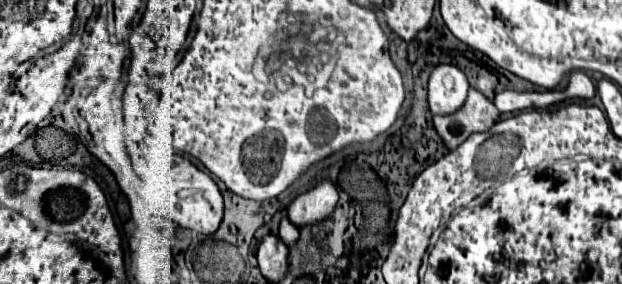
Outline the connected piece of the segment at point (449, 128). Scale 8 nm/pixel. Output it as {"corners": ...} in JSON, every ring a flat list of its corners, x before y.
{"corners":[[470,88,468,98,460,110,448,116,434,116,434,128,438,130,446,146,454,150,470,134,492,128,492,124,498,118,500,118,500,112,494,108,494,104,476,88]]}

